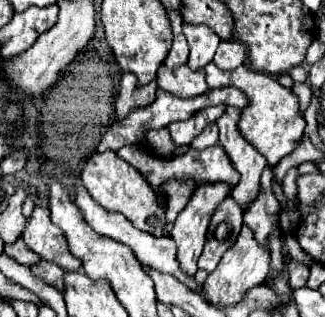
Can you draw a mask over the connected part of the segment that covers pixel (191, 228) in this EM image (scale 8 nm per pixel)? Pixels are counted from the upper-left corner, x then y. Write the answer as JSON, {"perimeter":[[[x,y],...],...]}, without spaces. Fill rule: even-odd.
{"perimeter":[[[199,184],[187,206],[179,212],[171,238],[177,244],[177,260],[187,276],[197,272],[197,258],[203,252],[205,232],[215,208],[229,194],[227,184]]]}

